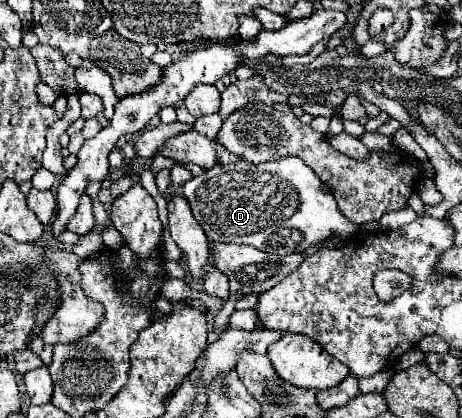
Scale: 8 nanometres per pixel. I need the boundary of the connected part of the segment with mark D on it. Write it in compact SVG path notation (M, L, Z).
M278 158L252 164L248 160L238 160L232 164L218 164L216 168L204 170L200 176L182 184L182 194L190 202L190 208L202 226L204 234L212 242L232 242L232 244L250 244L268 254L296 254L308 248L314 242L322 242L332 236L352 236L358 232L358 226L352 224L336 208L336 200L326 184L300 160L300 158Z

